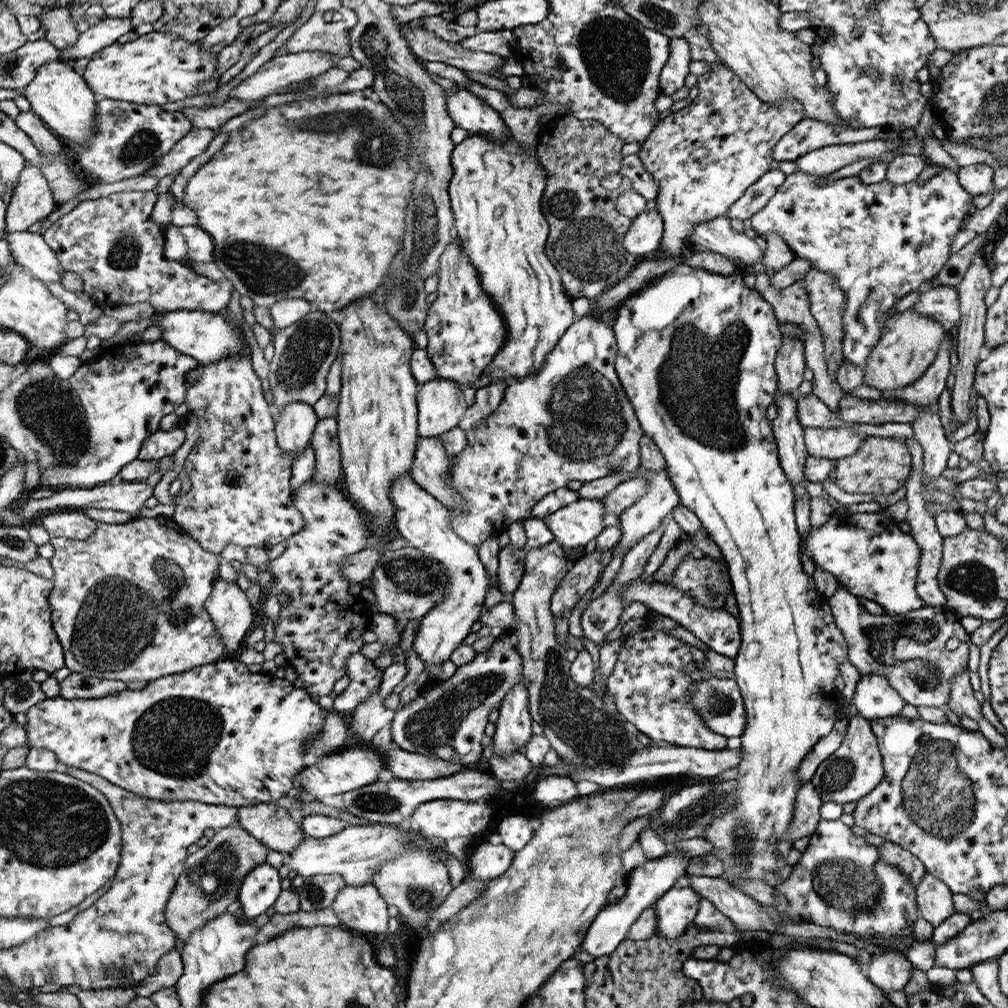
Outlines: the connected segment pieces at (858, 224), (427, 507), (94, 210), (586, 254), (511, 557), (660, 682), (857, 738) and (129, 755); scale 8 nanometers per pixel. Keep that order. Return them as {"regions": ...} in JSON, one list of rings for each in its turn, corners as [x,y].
{"regions":[[[[943,166],[936,175],[924,181],[922,185],[920,185],[916,179],[912,182],[908,182],[906,185],[894,184],[886,179],[877,184],[862,183],[857,179],[826,182],[825,185],[820,187],[817,186],[817,183],[818,178],[808,173],[794,171],[792,174],[788,175],[785,181],[778,186],[776,194],[766,203],[766,206],[751,216],[751,228],[753,228],[754,232],[761,234],[763,237],[768,236],[771,232],[777,232],[777,234],[784,239],[784,242],[793,250],[796,258],[805,258],[809,260],[814,269],[832,275],[836,279],[836,284],[838,284],[840,290],[844,292],[844,295],[847,296],[846,308],[841,314],[843,316],[841,321],[844,331],[843,358],[863,368],[869,360],[870,353],[873,352],[873,349],[883,336],[882,330],[886,328],[887,319],[892,316],[889,315],[889,310],[892,310],[901,298],[918,290],[924,282],[930,282],[930,279],[934,278],[948,262],[951,256],[950,249],[952,249],[953,242],[956,240],[957,234],[962,232],[964,222],[972,211],[974,196],[961,185],[956,171]]],[[[410,472],[390,486],[390,498],[396,510],[393,520],[396,531],[408,540],[410,547],[442,565],[447,576],[444,598],[420,620],[413,641],[414,652],[424,664],[438,667],[452,657],[454,650],[478,626],[484,598],[490,593],[493,578],[481,562],[478,548],[450,528],[449,511],[434,496],[418,487]]],[[[128,191],[110,194],[94,200],[80,202],[69,213],[59,218],[43,234],[46,242],[53,247],[60,266],[74,272],[84,280],[83,292],[94,304],[104,308],[106,302],[129,305],[145,302],[153,311],[201,310],[222,313],[235,294],[235,286],[224,279],[215,283],[199,275],[192,266],[184,266],[164,256],[164,230],[151,219],[158,195],[152,191]]],[[[569,114],[552,118],[540,124],[540,127],[536,155],[546,171],[547,178],[541,209],[549,221],[549,238],[545,244],[545,253],[561,273],[565,293],[574,299],[591,299],[614,288],[614,284],[618,285],[620,280],[626,278],[636,267],[634,258],[622,258],[622,256],[630,256],[623,241],[633,220],[618,211],[616,207],[620,194],[632,189],[631,180],[623,177],[619,187],[613,190],[604,189],[600,185],[601,178],[621,172],[621,162],[624,160],[621,151],[626,143],[603,123],[594,119],[574,118]]],[[[509,543],[504,546],[498,554],[499,570],[497,580],[499,581],[499,590],[502,593],[510,593],[521,584],[522,577],[525,576],[525,559],[527,550],[525,548],[516,548],[514,544]]],[[[650,626],[640,634],[621,636],[621,639],[623,643],[617,661],[612,674],[606,679],[606,692],[613,696],[618,712],[652,742],[704,750],[722,750],[727,747],[727,738],[712,730],[689,701],[689,694],[695,692],[695,680],[683,671],[693,662],[692,655],[689,654],[689,644],[666,632],[652,630]]],[[[857,714],[850,719],[848,731],[839,747],[825,758],[808,782],[812,783],[823,802],[837,802],[843,805],[860,801],[862,797],[872,793],[884,778],[884,758],[877,735],[873,733],[869,719]]],[[[224,659],[223,661],[205,664],[186,672],[166,675],[153,681],[148,681],[142,689],[123,690],[121,693],[112,694],[102,698],[79,698],[76,700],[65,699],[63,696],[50,698],[33,706],[27,712],[29,732],[29,744],[32,748],[46,748],[54,752],[58,764],[66,767],[82,769],[88,773],[97,774],[108,782],[120,786],[134,794],[156,800],[199,800],[206,804],[224,806],[250,806],[257,802],[274,803],[290,788],[295,788],[292,778],[302,770],[304,766],[304,748],[307,744],[323,731],[327,710],[318,706],[306,689],[294,688],[287,679],[277,679],[275,675],[265,672],[252,673],[239,659]]]]}

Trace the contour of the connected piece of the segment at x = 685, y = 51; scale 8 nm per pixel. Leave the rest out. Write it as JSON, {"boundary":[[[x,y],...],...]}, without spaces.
{"boundary":[[[672,38],[672,53],[668,64],[661,71],[662,94],[672,96],[685,86],[686,76],[689,74],[689,65],[692,56],[688,38]]]}

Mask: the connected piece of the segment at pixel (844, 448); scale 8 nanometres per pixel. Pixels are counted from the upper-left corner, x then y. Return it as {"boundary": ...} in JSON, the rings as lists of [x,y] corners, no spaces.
{"boundary":[[[805,427],[805,442],[808,444],[809,456],[839,460],[852,456],[861,442],[869,436],[849,428],[814,428]]]}

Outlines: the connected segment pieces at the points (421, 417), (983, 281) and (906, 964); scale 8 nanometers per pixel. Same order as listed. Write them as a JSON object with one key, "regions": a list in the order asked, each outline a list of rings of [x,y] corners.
{"regions":[[[[436,378],[421,384],[417,392],[416,405],[420,408],[417,412],[417,431],[420,436],[424,437],[438,437],[444,433],[448,433],[449,430],[457,428],[459,426],[460,419],[465,415],[466,409],[468,408],[464,401],[462,390],[460,390],[454,382],[444,378]]],[[[981,248],[975,252],[968,270],[964,273],[962,280],[956,284],[956,290],[960,295],[960,305],[962,310],[962,321],[958,325],[958,334],[956,334],[956,352],[958,360],[954,366],[955,383],[951,389],[951,411],[954,413],[955,421],[962,425],[969,414],[968,402],[972,398],[970,389],[973,388],[976,365],[979,363],[978,353],[980,347],[985,344],[985,322],[987,319],[987,307],[984,303],[984,295],[992,287],[990,273],[992,272],[986,259],[981,254]]],[[[901,952],[872,954],[865,975],[882,991],[900,991],[910,982],[913,964]]]]}

